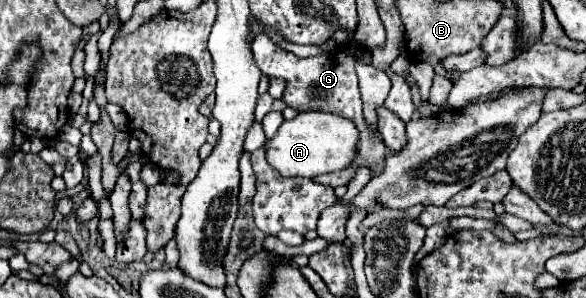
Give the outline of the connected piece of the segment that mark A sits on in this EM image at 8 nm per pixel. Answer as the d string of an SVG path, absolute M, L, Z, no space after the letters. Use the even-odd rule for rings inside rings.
M306 111L298 117L284 121L278 133L266 141L266 161L272 169L276 169L282 177L314 177L322 173L340 171L350 161L354 161L358 143L358 129L346 117L322 113L322 111Z

